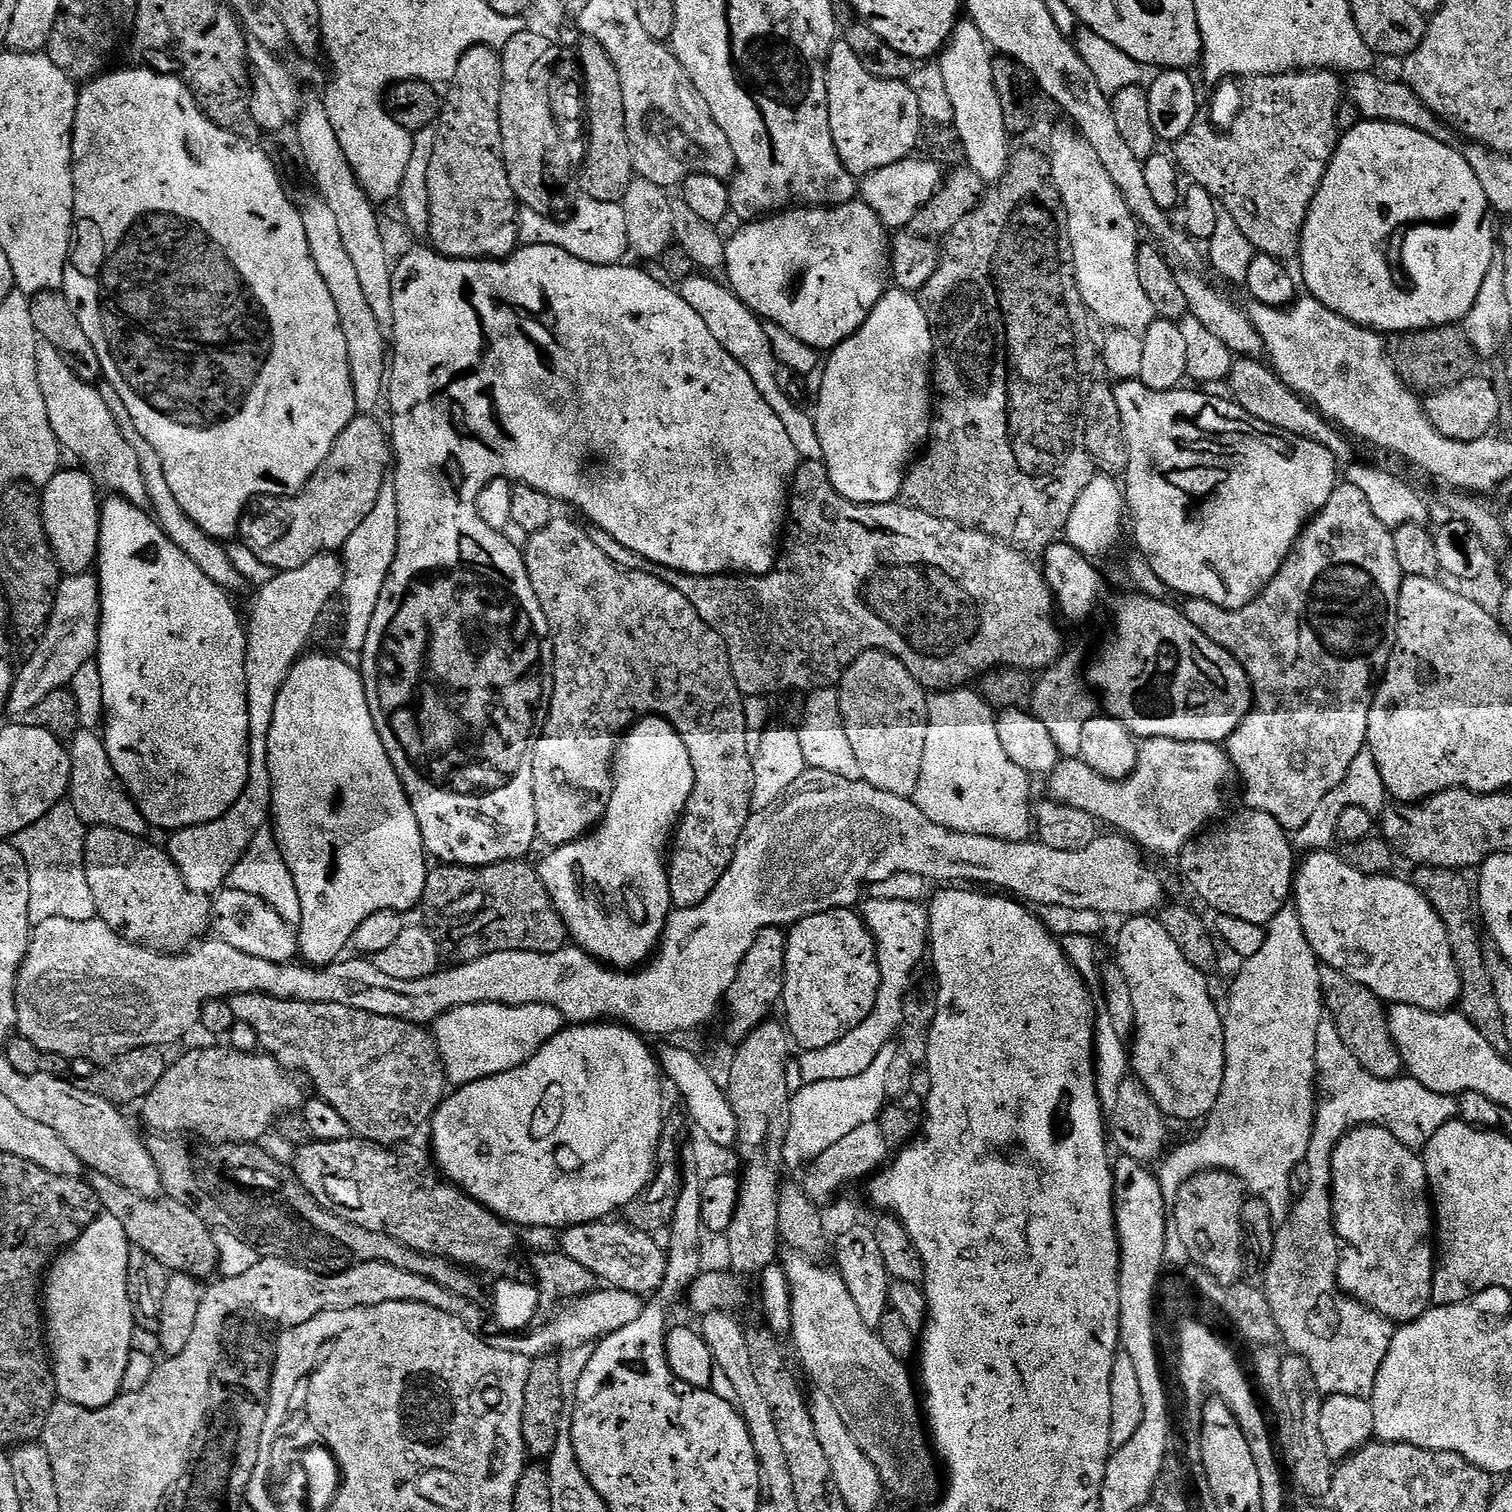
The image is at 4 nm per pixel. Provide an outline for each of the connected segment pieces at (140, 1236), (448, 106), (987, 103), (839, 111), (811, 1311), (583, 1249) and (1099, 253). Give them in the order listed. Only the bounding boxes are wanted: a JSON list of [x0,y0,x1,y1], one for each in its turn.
[[90,1172,220,1280],[426,44,520,260],[938,19,1010,182],[828,38,922,178],[782,1250,942,1501],[560,1220,668,1296],[1047,123,1154,334]]

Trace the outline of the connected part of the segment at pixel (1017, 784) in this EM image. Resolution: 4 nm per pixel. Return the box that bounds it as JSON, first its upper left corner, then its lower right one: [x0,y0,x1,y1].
[914,690,1034,840]

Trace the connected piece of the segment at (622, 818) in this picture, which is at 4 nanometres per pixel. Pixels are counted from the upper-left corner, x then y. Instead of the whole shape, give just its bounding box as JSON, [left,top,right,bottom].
[538,716,694,970]

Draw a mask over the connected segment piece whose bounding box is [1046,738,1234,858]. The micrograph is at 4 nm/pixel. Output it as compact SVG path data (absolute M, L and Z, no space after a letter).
M1154 738L1153 740L1143 741L1143 743L1139 745L1139 750L1140 753L1136 759L1134 770L1125 778L1125 780L1102 778L1102 774L1090 770L1090 766L1086 766L1084 760L1079 758L1062 758L1058 762L1058 766L1054 766L1054 770L1048 773L1046 777L1046 783L1048 783L1047 795L1058 804L1069 804L1070 806L1074 806L1074 810L1082 810L1085 814L1090 814L1090 818L1094 818L1101 825L1109 824L1109 826L1112 827L1109 829L1115 830L1117 833L1135 840L1145 849L1150 848L1160 856L1172 856L1172 858L1179 857L1183 848L1217 819L1215 816L1219 814L1220 807L1224 804L1224 787L1227 786L1228 779L1233 779L1234 776L1232 763L1228 761L1227 751L1225 751L1221 745L1207 744L1206 742L1178 742L1174 738Z

